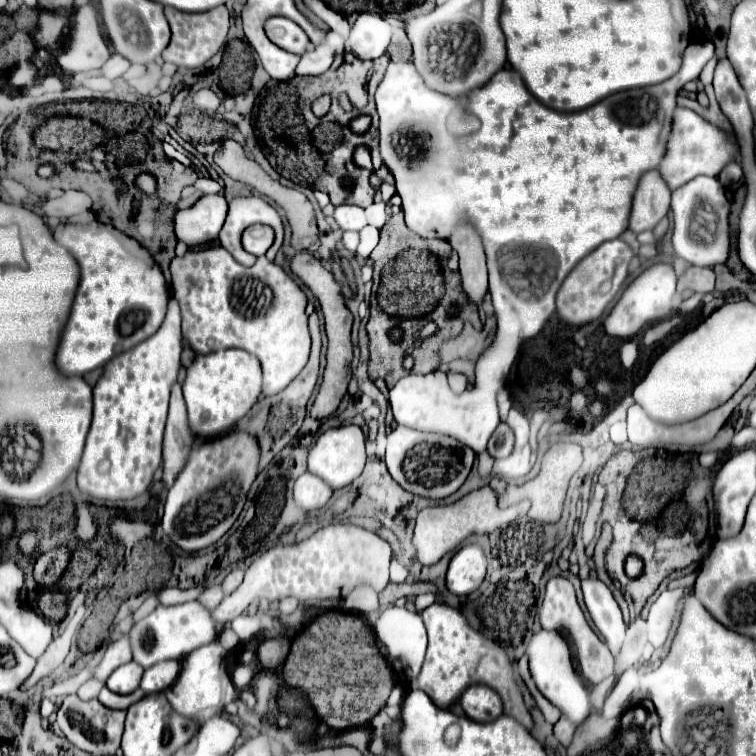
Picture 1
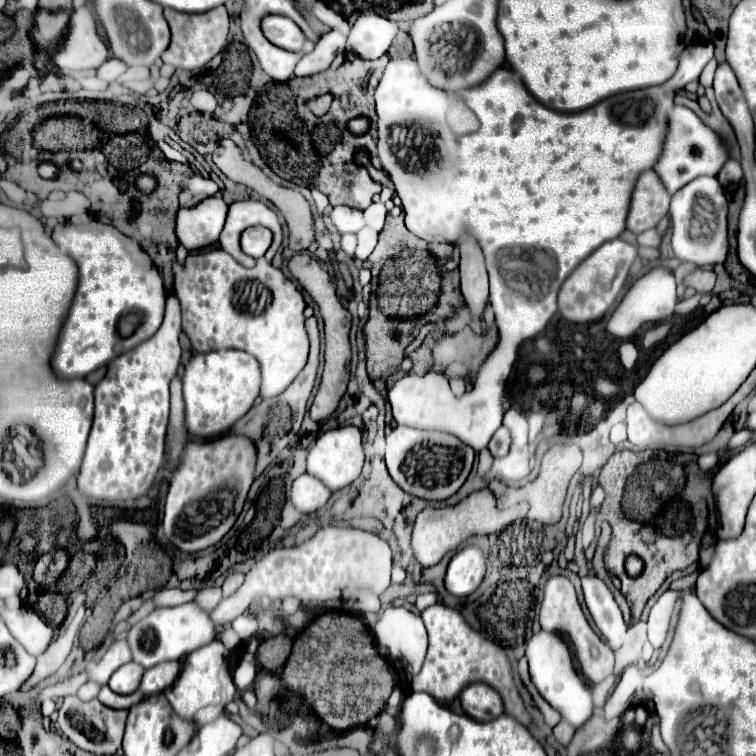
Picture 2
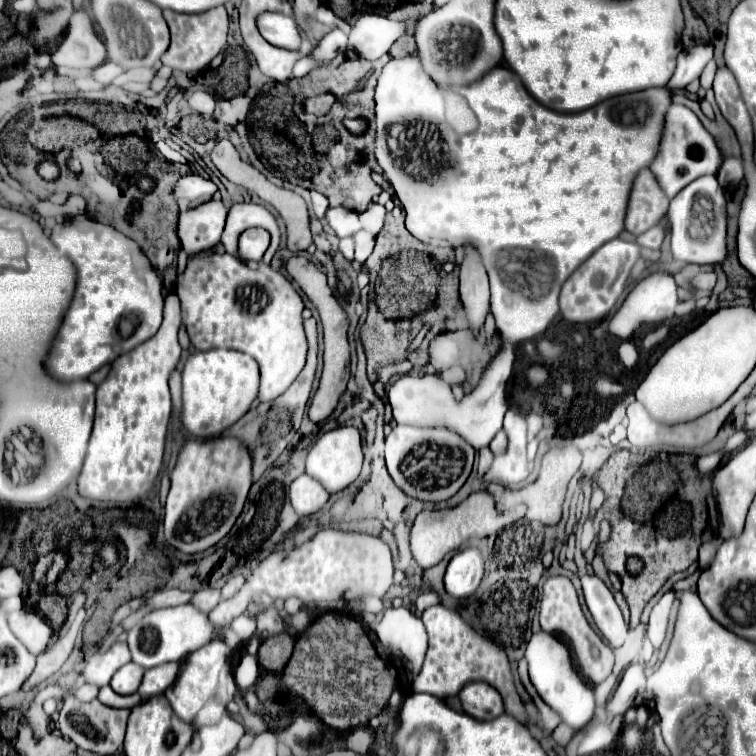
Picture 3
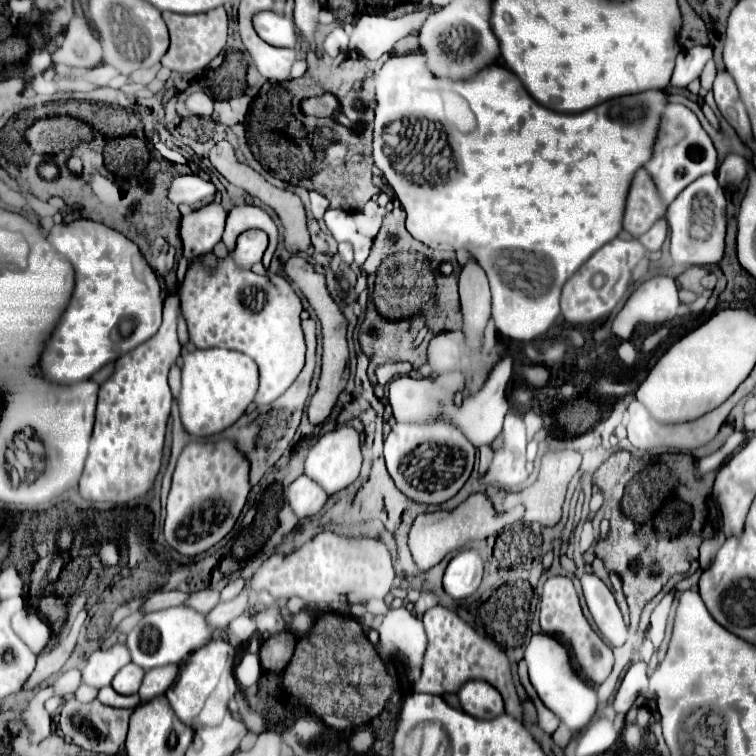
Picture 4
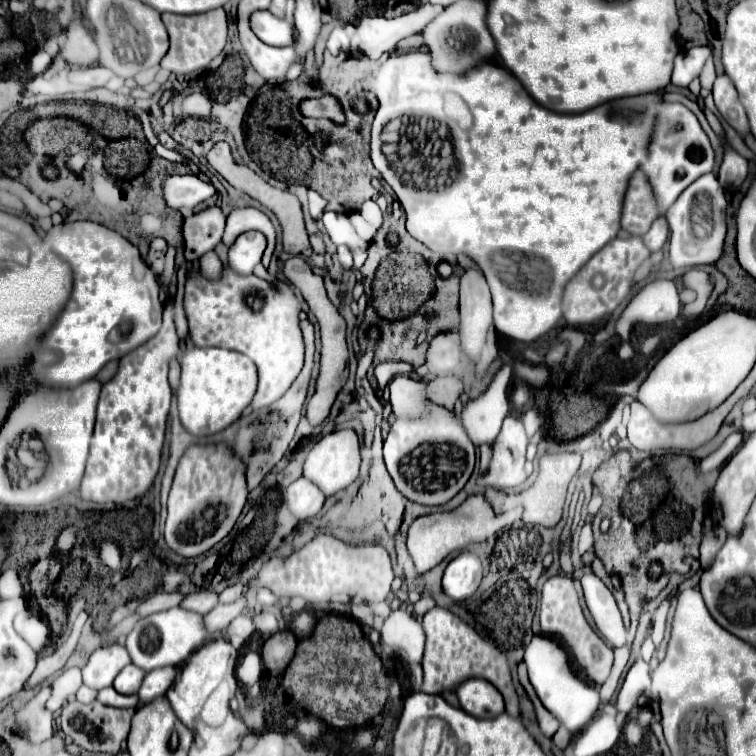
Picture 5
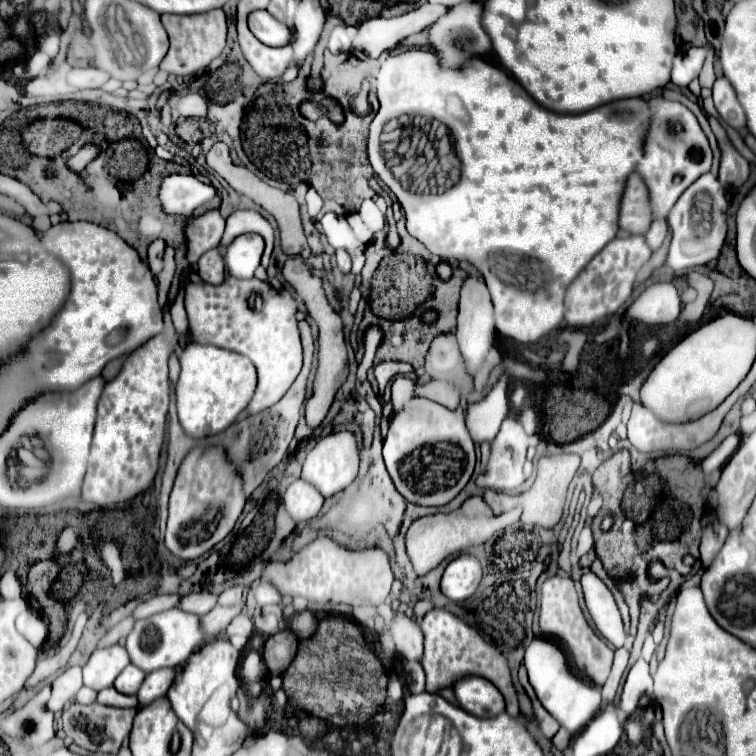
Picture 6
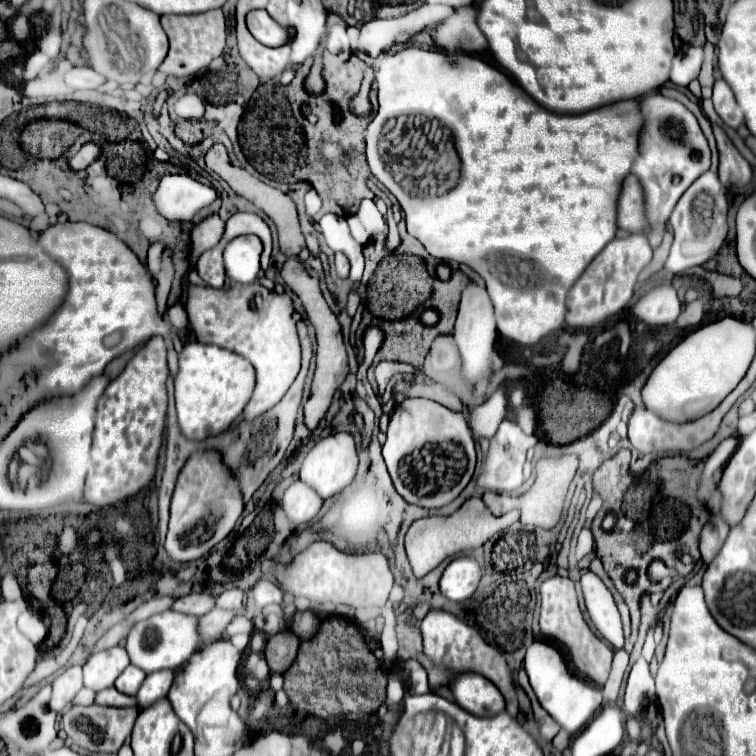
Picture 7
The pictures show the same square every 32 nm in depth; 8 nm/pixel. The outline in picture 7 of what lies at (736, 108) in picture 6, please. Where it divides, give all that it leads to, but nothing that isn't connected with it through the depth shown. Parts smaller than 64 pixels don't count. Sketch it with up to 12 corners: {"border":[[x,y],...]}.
{"border":[[726,80],[714,82],[714,108],[730,126],[740,128],[744,114]]}

